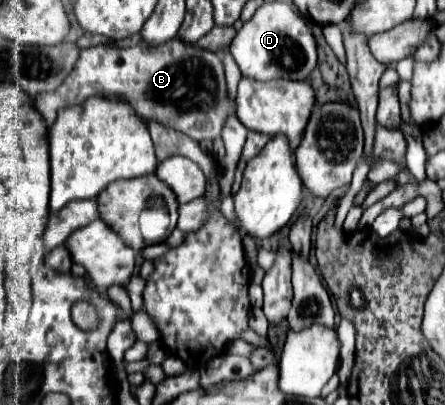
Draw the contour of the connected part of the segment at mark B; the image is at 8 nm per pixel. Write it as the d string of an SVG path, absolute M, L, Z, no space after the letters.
M178 39L156 47L142 43L128 49L106 45L82 49L70 77L66 77L54 93L38 95L34 105L44 115L44 121L52 125L60 107L80 105L92 95L124 95L144 121L160 121L186 133L194 141L218 139L226 119L236 115L236 101L228 95L220 57L198 45L184 45Z

